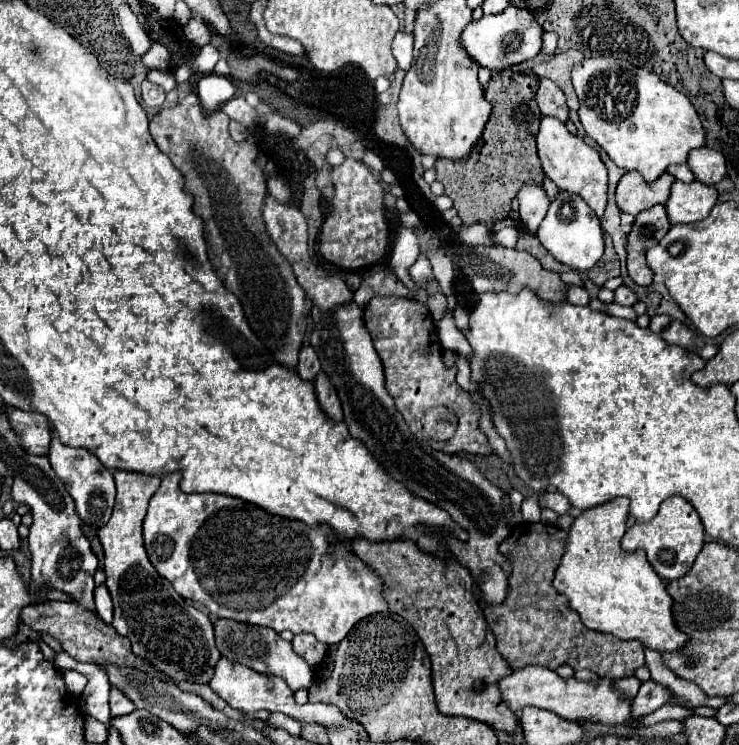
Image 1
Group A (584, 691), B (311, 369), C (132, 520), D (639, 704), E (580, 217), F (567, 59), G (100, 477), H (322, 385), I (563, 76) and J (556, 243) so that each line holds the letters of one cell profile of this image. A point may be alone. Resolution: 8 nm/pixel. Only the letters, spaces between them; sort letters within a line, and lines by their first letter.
A
B
C
D
E J
F I
G
H

